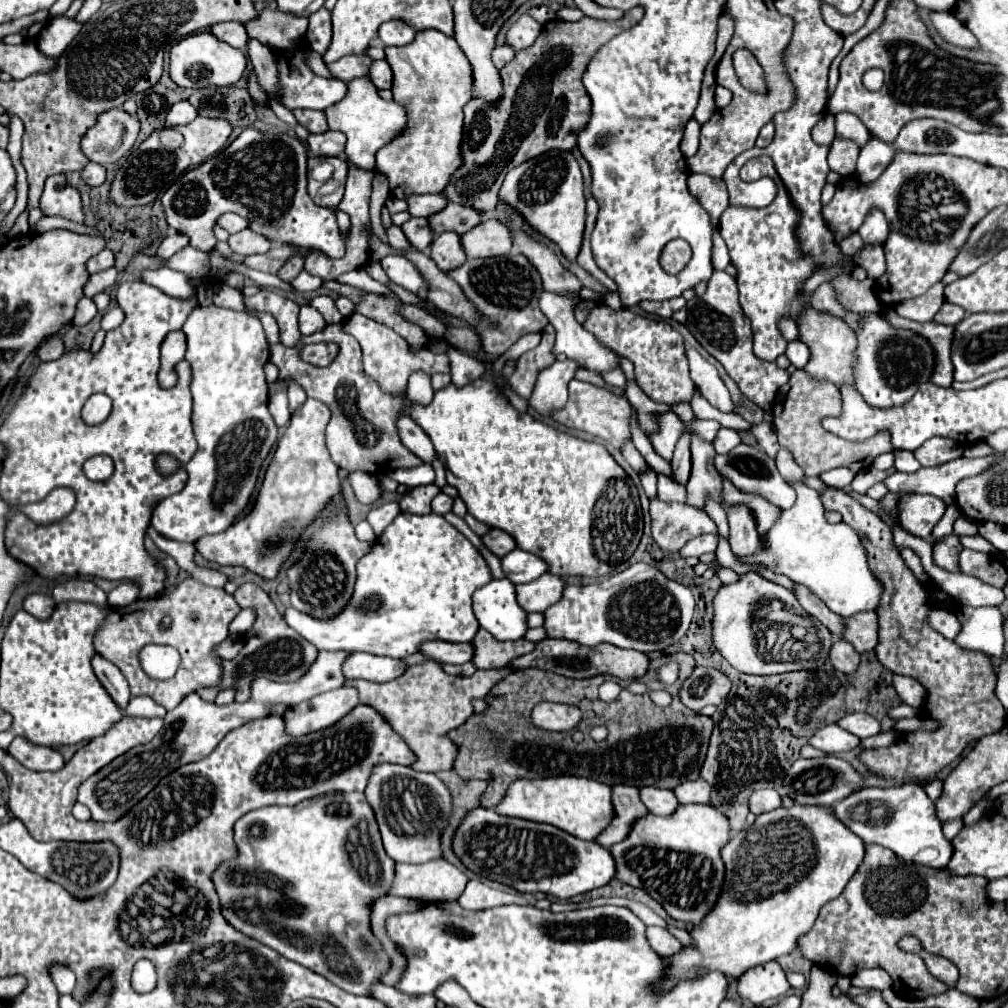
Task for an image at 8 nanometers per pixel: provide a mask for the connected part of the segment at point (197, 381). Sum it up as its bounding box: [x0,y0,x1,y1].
[152,305,278,543]

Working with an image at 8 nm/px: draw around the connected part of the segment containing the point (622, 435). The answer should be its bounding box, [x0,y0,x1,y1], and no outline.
[552,379,632,449]

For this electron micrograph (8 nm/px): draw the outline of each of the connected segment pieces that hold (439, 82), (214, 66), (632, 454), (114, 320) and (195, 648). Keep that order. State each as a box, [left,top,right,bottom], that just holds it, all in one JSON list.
[[376,29,472,199],[170,31,246,89],[622,443,648,473],[100,307,124,331],[52,579,240,711]]

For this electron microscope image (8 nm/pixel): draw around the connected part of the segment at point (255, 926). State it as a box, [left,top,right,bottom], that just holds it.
[212,793,418,995]

